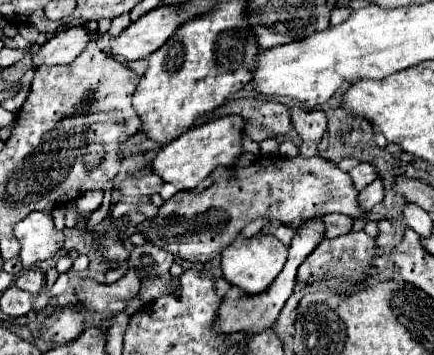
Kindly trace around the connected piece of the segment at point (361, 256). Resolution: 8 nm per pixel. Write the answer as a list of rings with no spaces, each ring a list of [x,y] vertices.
[[[351,231],[333,239],[323,239],[311,253],[311,257],[307,257],[307,261],[299,267],[297,271],[297,279],[305,281],[305,283],[313,283],[323,279],[325,275],[329,277],[347,277],[351,283],[363,283],[367,273],[365,269],[371,267],[371,257],[375,255],[375,247],[373,247],[375,237],[369,237],[365,231]]]

